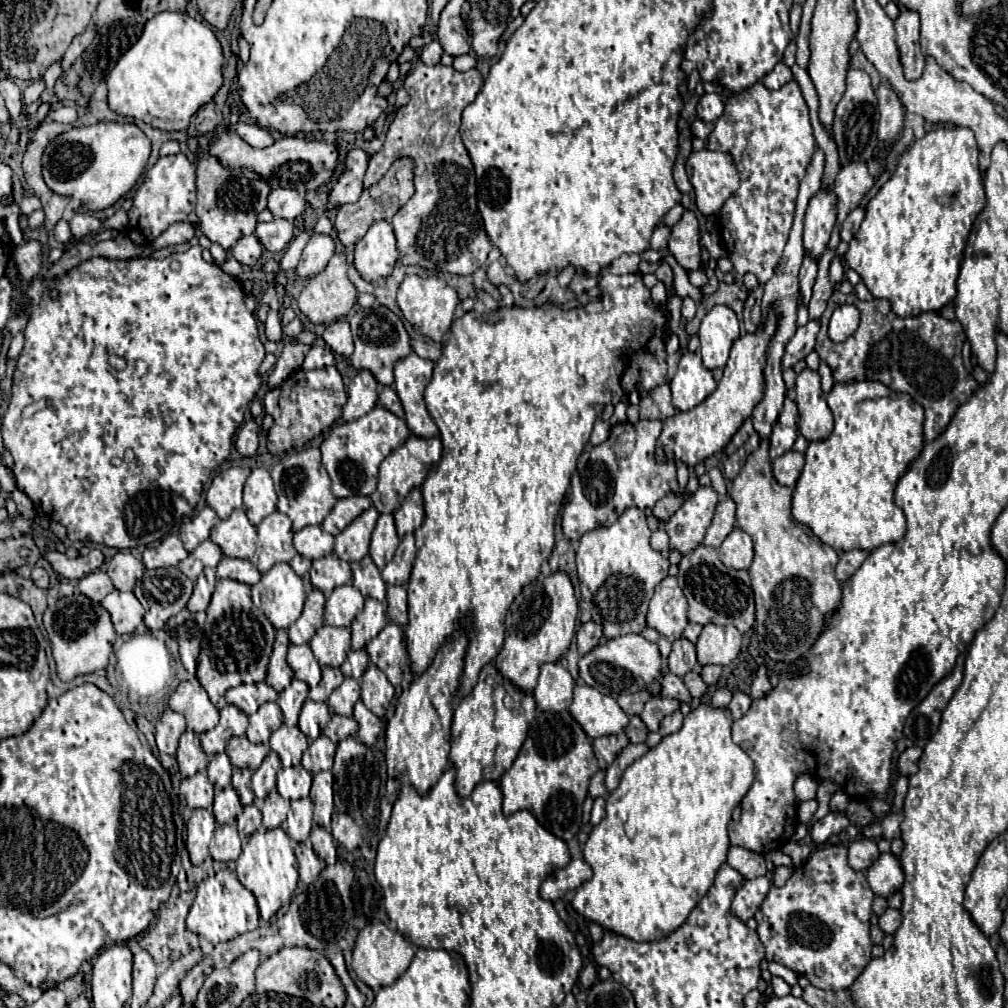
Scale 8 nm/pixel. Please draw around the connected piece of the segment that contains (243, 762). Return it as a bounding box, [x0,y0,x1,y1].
[226,735,270,771]

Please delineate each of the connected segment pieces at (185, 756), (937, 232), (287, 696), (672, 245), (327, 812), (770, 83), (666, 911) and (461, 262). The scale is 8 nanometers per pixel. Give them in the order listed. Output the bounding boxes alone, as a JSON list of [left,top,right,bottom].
[[176,731,208,777],[844,127,986,317],[278,679,308,727],[668,209,700,269],[309,771,334,827],[762,61,792,89],[572,705,754,941],[364,61,494,275]]

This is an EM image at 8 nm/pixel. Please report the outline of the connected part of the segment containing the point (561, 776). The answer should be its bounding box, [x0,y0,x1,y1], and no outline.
[500,711,598,841]

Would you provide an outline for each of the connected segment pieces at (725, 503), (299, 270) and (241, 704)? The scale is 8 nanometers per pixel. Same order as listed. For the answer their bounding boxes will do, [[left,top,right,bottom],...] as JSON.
[[702,497,736,549],[296,235,334,279],[224,683,278,715]]

